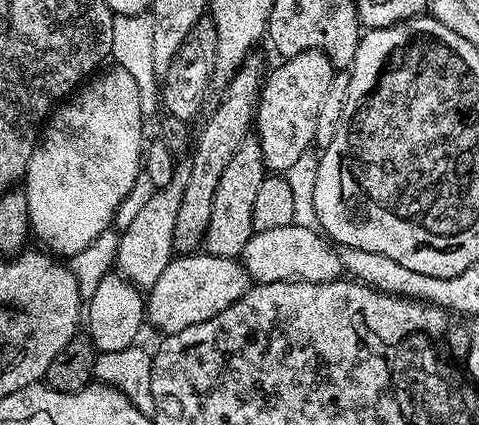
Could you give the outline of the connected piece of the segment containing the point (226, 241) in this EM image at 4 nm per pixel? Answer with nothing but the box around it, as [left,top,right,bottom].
[201,135,265,258]

